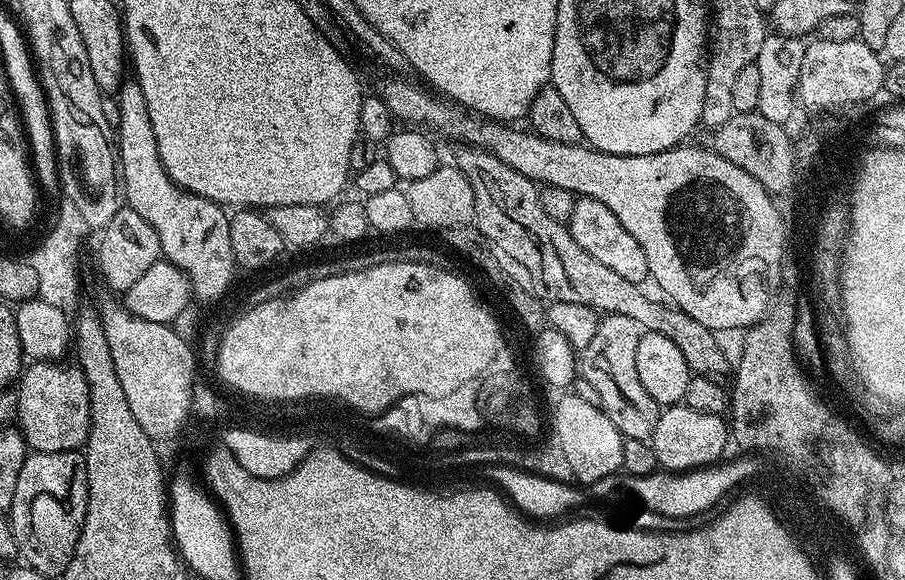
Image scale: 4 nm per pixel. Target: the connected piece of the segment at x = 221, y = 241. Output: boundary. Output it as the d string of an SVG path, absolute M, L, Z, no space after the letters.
M135 78L125 79L116 89L114 99L114 140L123 203L142 214L142 218L154 226L163 259L186 274L197 301L222 299L232 284L232 275L238 272L234 246L230 246L229 213L212 200L179 188L170 174L166 174L154 142L154 126L150 126L146 94L142 94L142 86Z

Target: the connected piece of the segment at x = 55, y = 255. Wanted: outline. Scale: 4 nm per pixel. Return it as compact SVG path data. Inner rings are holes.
M62 196L59 199L58 212L52 228L46 238L35 248L28 261L38 275L37 297L62 310L67 316L73 317L78 313L82 301L78 294L80 280L78 278L78 250L86 234L89 235L88 223L82 217L75 201Z

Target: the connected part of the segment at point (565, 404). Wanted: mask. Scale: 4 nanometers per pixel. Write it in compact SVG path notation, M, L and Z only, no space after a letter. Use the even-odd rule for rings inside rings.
M564 394L552 412L552 419L556 422L557 431L560 432L564 452L574 470L577 481L585 486L597 484L602 478L615 476L623 469L624 435L606 418L600 406L590 406L586 398L575 394Z

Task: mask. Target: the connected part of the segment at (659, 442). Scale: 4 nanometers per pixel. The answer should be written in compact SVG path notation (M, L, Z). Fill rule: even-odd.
M681 402L661 411L650 443L661 469L691 472L715 465L723 457L720 455L728 440L730 444L730 428L723 415L702 414L702 410L694 410Z

